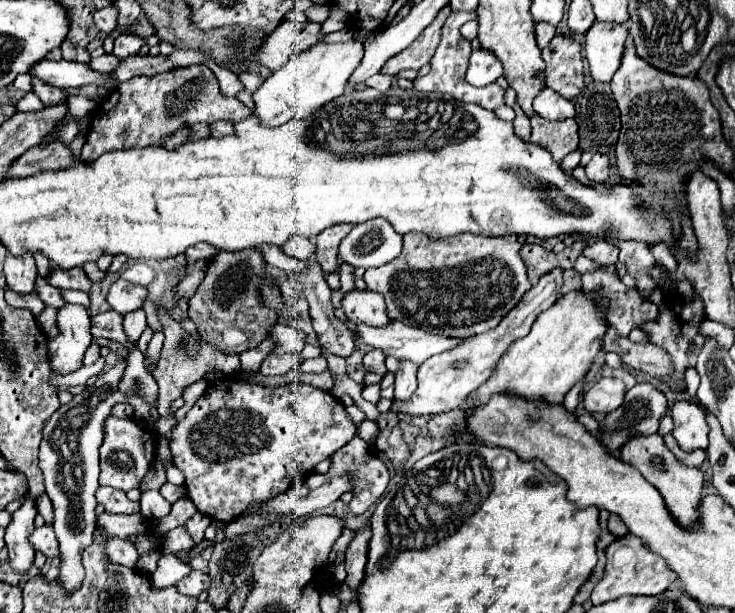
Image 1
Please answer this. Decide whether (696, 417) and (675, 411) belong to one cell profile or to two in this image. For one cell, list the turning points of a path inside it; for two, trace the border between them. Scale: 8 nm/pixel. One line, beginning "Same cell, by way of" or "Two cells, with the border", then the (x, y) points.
Same cell, by way of (696, 415)

